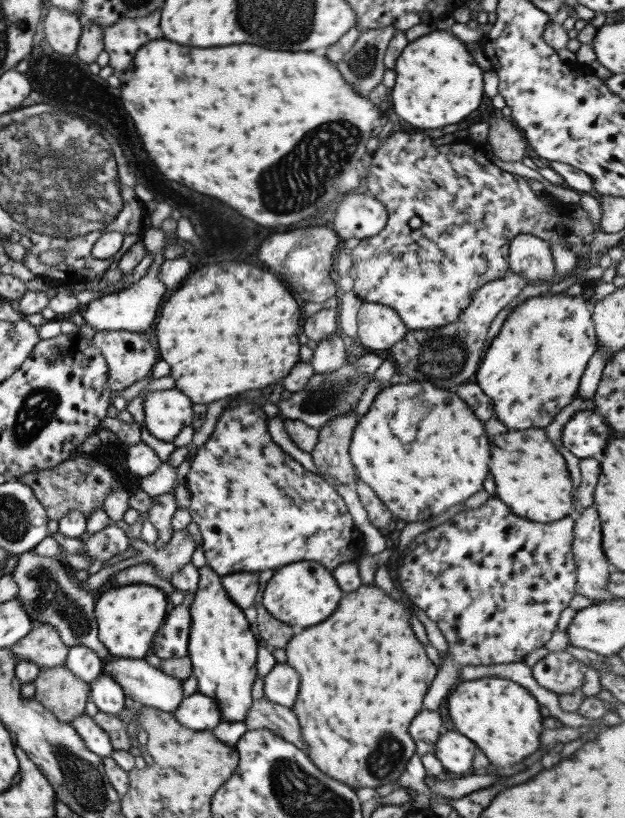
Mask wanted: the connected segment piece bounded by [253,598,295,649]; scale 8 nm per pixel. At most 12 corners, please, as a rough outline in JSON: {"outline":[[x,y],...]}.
{"outline":[[254,602],[256,636],[284,649],[295,630]]}

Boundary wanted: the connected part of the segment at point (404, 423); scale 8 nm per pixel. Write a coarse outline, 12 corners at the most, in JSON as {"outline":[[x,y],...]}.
{"outline":[[378,392],[354,426],[356,478],[392,516],[481,490],[489,440],[453,392]]}

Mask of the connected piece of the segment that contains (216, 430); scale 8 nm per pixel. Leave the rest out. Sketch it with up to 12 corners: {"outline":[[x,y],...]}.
{"outline":[[223,410],[184,484],[220,577],[364,541],[342,496]]}

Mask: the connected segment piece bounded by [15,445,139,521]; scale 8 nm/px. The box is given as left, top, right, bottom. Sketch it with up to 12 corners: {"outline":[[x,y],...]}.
{"outline":[[124,448],[74,452],[49,470],[15,479],[48,520],[86,519],[115,487],[131,482]]}

